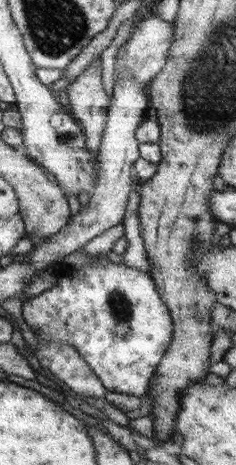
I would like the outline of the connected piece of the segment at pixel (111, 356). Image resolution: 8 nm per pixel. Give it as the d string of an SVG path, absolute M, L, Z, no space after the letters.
M107 253L98 254L94 263L85 263L83 266L76 269L65 269L64 273L59 276L58 281L51 289L43 291L36 297L28 298L22 303L22 316L26 324L45 342L66 342L67 344L72 344L85 359L85 362L88 362L89 366L92 366L95 374L104 382L108 390L132 394L143 398L148 394L150 382L153 376L155 376L161 359L165 356L165 353L168 352L169 345L172 344L175 334L171 310L169 310L169 307L164 303L164 299L161 298L156 281L148 272L125 266L124 263L115 264L115 261L112 261Z

